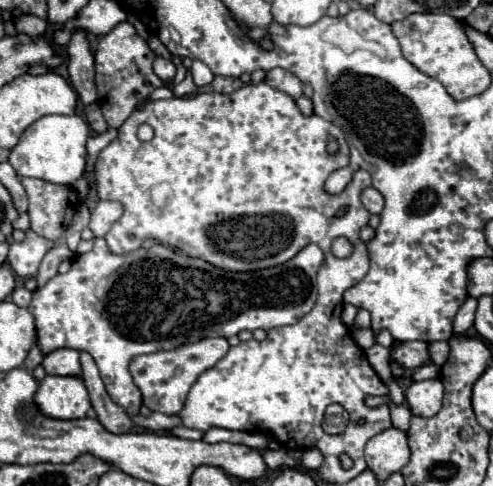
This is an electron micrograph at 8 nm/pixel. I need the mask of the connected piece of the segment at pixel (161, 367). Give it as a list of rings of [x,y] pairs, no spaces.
[[[203,338],[193,344],[183,344],[181,348],[169,350],[169,352],[153,352],[153,354],[141,354],[135,356],[129,364],[131,376],[135,386],[143,394],[143,404],[153,412],[163,414],[179,414],[179,410],[185,404],[187,392],[191,384],[199,378],[199,374],[211,366],[215,366],[217,360],[221,360],[229,350],[229,344],[225,338]]]

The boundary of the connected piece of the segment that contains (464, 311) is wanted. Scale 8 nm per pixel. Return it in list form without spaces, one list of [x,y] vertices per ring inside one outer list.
[[[467,298],[465,304],[459,308],[457,316],[455,316],[455,326],[453,326],[453,332],[455,334],[463,334],[467,332],[467,328],[473,324],[473,318],[475,318],[475,310],[477,310],[477,298]]]

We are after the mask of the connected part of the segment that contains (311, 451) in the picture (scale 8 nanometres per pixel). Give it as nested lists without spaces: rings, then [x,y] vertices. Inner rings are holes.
[[[307,448],[303,458],[301,458],[303,466],[307,466],[309,470],[317,470],[323,464],[323,454],[317,448]]]

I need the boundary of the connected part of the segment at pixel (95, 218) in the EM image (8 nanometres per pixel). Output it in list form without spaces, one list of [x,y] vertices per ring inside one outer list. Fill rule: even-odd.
[[[99,200],[91,212],[89,228],[93,230],[95,236],[105,236],[109,232],[109,228],[121,218],[121,214],[123,214],[123,206],[119,202]]]

